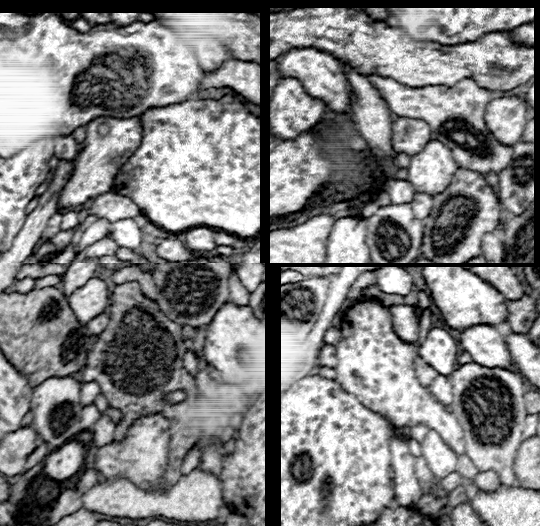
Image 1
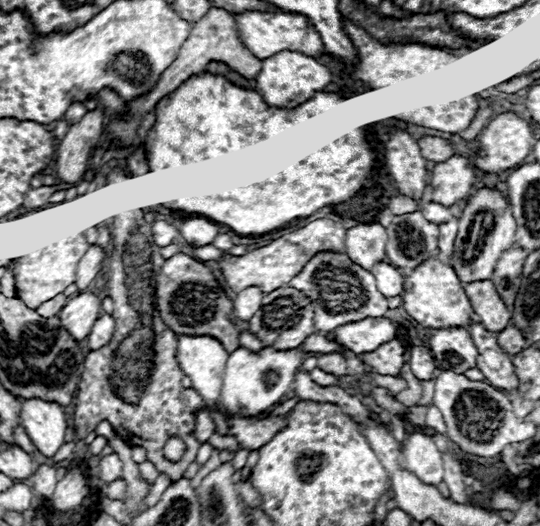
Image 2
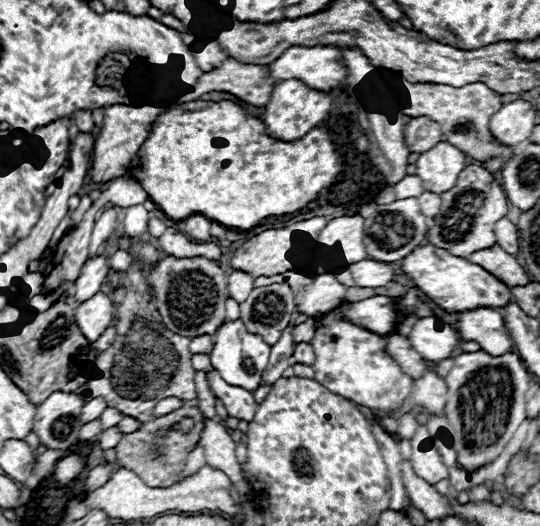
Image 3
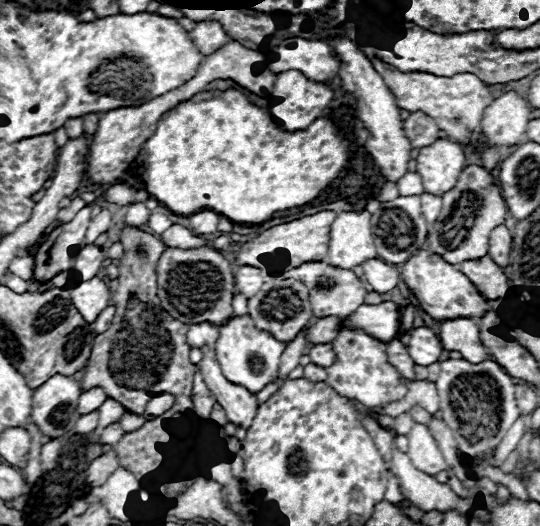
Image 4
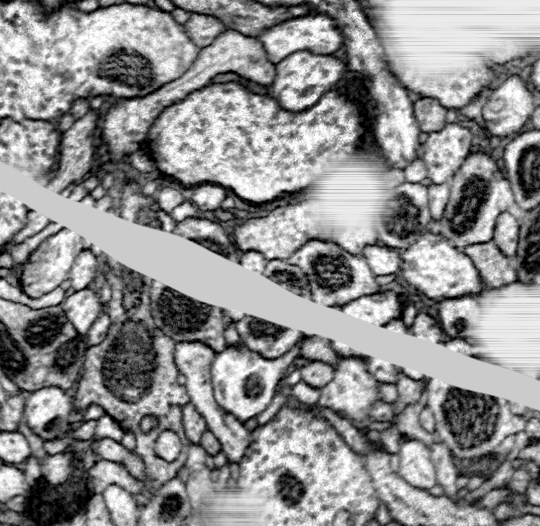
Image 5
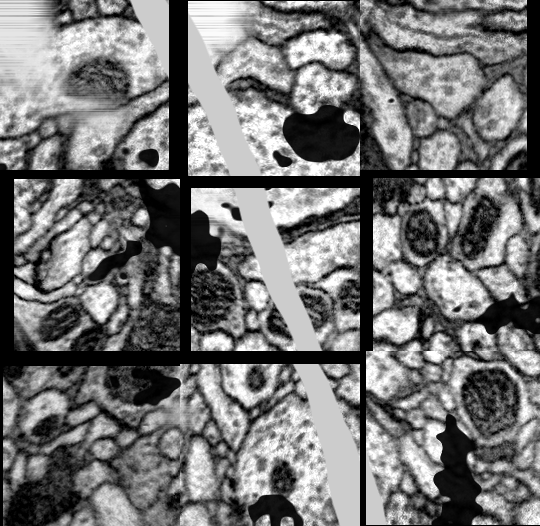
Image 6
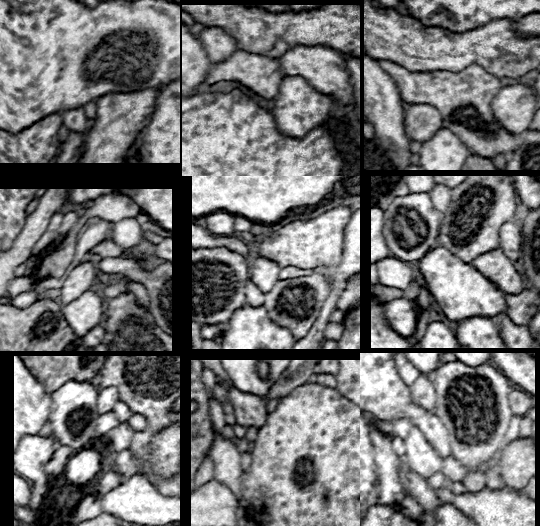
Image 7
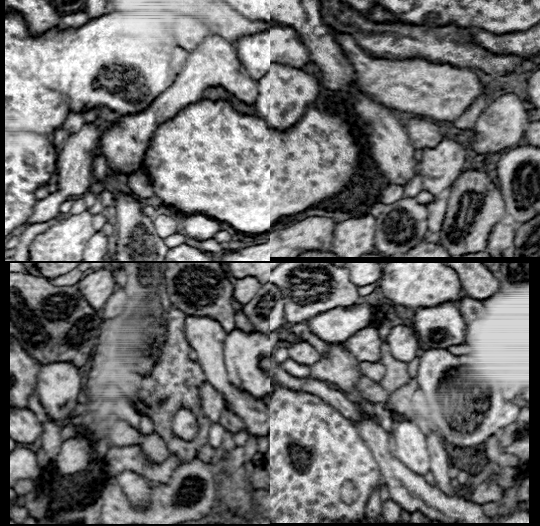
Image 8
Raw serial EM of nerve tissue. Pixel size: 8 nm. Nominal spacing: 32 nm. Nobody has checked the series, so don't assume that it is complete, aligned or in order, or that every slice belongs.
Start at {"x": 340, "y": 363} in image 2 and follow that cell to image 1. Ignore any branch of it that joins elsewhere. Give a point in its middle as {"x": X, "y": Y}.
{"x": 327, "y": 355}

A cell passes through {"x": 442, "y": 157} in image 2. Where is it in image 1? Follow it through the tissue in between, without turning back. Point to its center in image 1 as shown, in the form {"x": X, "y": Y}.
{"x": 409, "y": 135}

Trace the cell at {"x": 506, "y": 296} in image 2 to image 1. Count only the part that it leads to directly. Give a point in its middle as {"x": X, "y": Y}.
{"x": 493, "y": 248}

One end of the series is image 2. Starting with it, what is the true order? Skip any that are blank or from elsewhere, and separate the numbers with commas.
2, 8, 5, 6, 4, 3, 7, 1

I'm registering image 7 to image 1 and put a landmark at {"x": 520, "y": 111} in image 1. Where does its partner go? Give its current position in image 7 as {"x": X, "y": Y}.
{"x": 531, "y": 98}

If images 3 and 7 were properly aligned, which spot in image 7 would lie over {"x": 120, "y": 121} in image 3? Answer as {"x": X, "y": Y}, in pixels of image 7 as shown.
{"x": 116, "y": 111}

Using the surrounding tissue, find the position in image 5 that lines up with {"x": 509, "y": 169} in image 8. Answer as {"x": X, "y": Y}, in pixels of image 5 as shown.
{"x": 515, "y": 156}

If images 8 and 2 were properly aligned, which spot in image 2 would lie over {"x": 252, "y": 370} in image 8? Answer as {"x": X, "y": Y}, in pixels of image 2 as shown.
{"x": 252, "y": 385}

